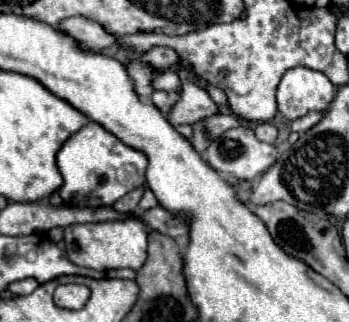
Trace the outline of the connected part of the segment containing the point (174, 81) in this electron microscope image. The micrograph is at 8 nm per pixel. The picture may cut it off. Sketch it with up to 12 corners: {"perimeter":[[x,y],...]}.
{"perimeter":[[167,69],[153,81],[157,89],[181,93],[177,71]]}

